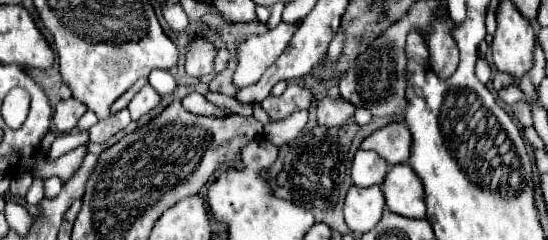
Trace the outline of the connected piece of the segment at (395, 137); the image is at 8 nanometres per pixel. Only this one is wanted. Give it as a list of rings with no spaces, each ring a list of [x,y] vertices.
[[[391,122],[379,130],[375,130],[371,136],[367,136],[361,142],[363,150],[375,150],[381,154],[391,166],[403,164],[409,158],[411,152],[411,134],[405,124]]]

